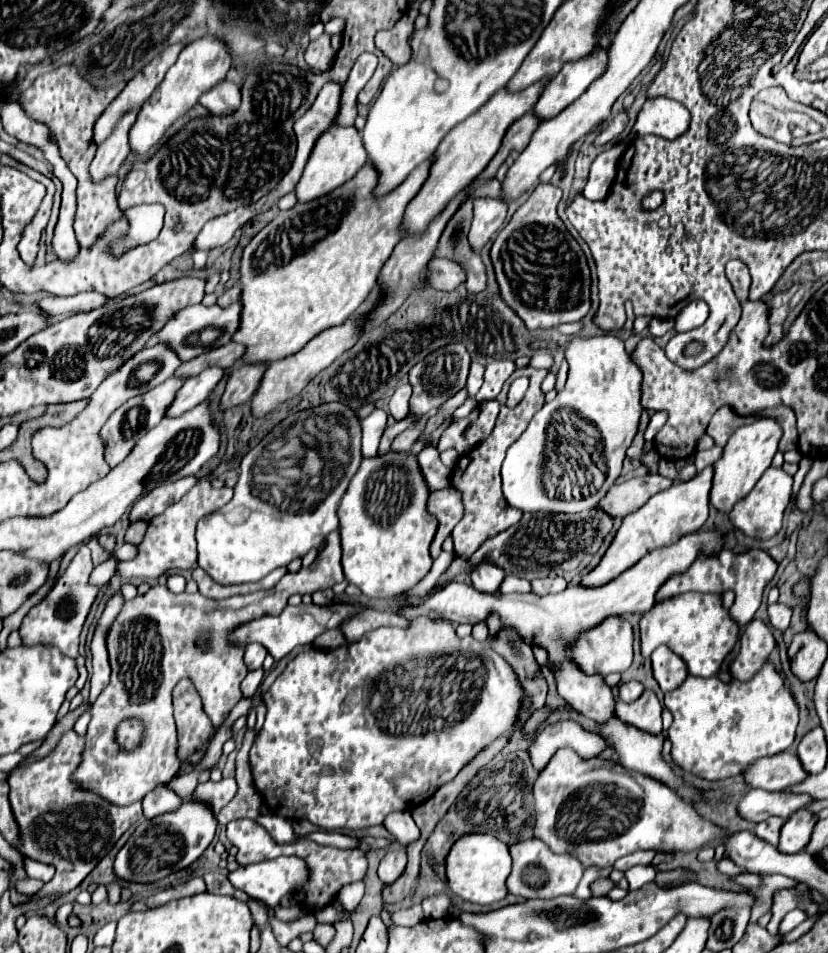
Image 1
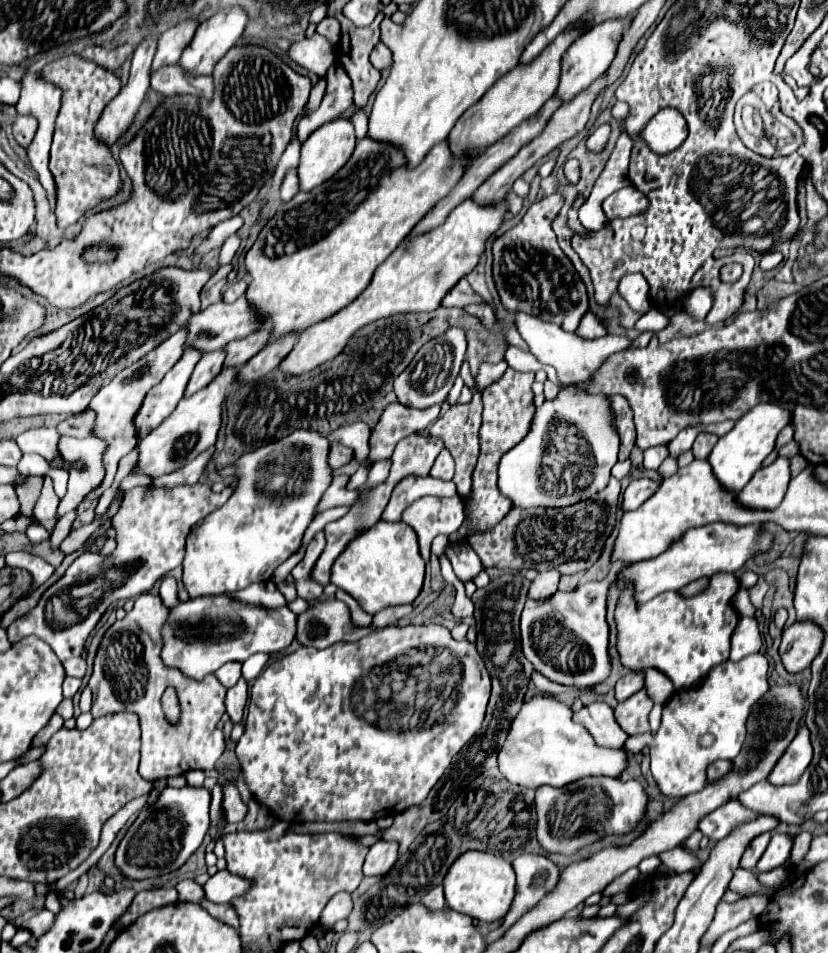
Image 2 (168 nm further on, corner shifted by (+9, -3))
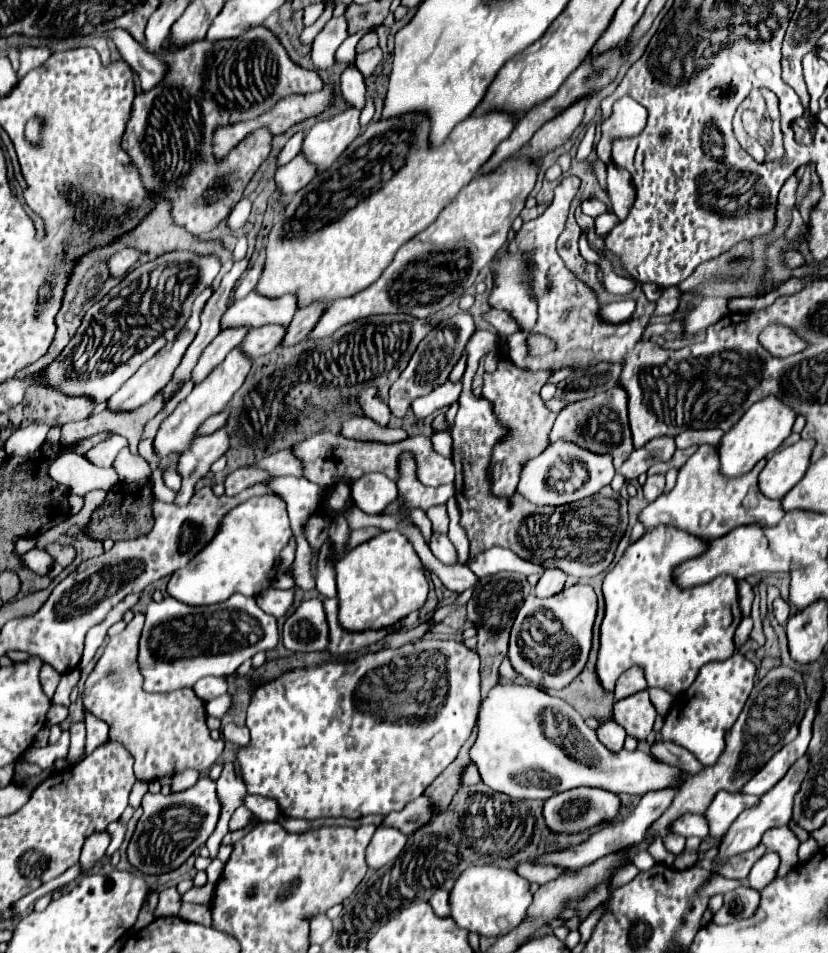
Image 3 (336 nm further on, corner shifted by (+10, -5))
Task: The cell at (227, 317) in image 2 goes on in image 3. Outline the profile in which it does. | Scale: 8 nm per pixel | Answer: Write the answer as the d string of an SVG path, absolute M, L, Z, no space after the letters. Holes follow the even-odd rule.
M252 290L246 298L234 300L226 314L222 316L222 328L250 326L260 328L266 324L288 326L298 310L298 298L294 294L284 294L280 298L264 298Z

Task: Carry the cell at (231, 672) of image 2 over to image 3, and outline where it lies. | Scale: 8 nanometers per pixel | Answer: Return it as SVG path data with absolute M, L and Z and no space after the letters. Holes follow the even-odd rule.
M206 676L202 680L198 680L198 684L192 686L192 690L196 692L196 696L200 696L200 700L212 700L216 696L222 696L226 692L226 678L216 678L216 676Z

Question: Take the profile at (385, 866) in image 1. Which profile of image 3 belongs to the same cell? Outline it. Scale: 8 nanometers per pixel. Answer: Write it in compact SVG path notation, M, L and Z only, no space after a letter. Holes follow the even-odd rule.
M378 826L366 850L368 866L374 870L386 866L390 860L394 860L402 852L404 844L406 844L406 836L402 832L398 832L396 828Z

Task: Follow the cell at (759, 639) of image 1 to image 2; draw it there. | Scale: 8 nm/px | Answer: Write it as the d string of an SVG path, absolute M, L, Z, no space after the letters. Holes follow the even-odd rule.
M741 618L735 626L735 632L731 636L729 660L739 662L741 658L755 654L761 650L761 634L757 628L755 618Z

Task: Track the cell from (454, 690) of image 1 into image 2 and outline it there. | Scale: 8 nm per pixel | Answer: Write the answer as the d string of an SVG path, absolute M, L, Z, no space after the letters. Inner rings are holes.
M421 624L421 626L387 626L377 630L371 636L365 636L357 642L337 642L329 648L315 650L309 646L301 646L299 650L283 656L281 660L275 660L269 664L259 678L255 680L251 694L249 694L249 714L247 724L241 740L237 742L237 758L243 766L245 780L255 794L255 800L269 808L269 812L275 814L275 818L285 822L299 822L299 820L325 820L325 822L339 822L339 820L361 820L371 822L389 816L399 814L405 808L411 808L419 802L425 802L427 794L435 786L435 782L443 776L447 766L451 764L451 758L479 732L483 724L483 714L487 710L487 702L491 696L491 678L485 668L483 658L479 652L469 652L467 644L463 644L461 656L453 654L455 642L445 626L439 624Z

